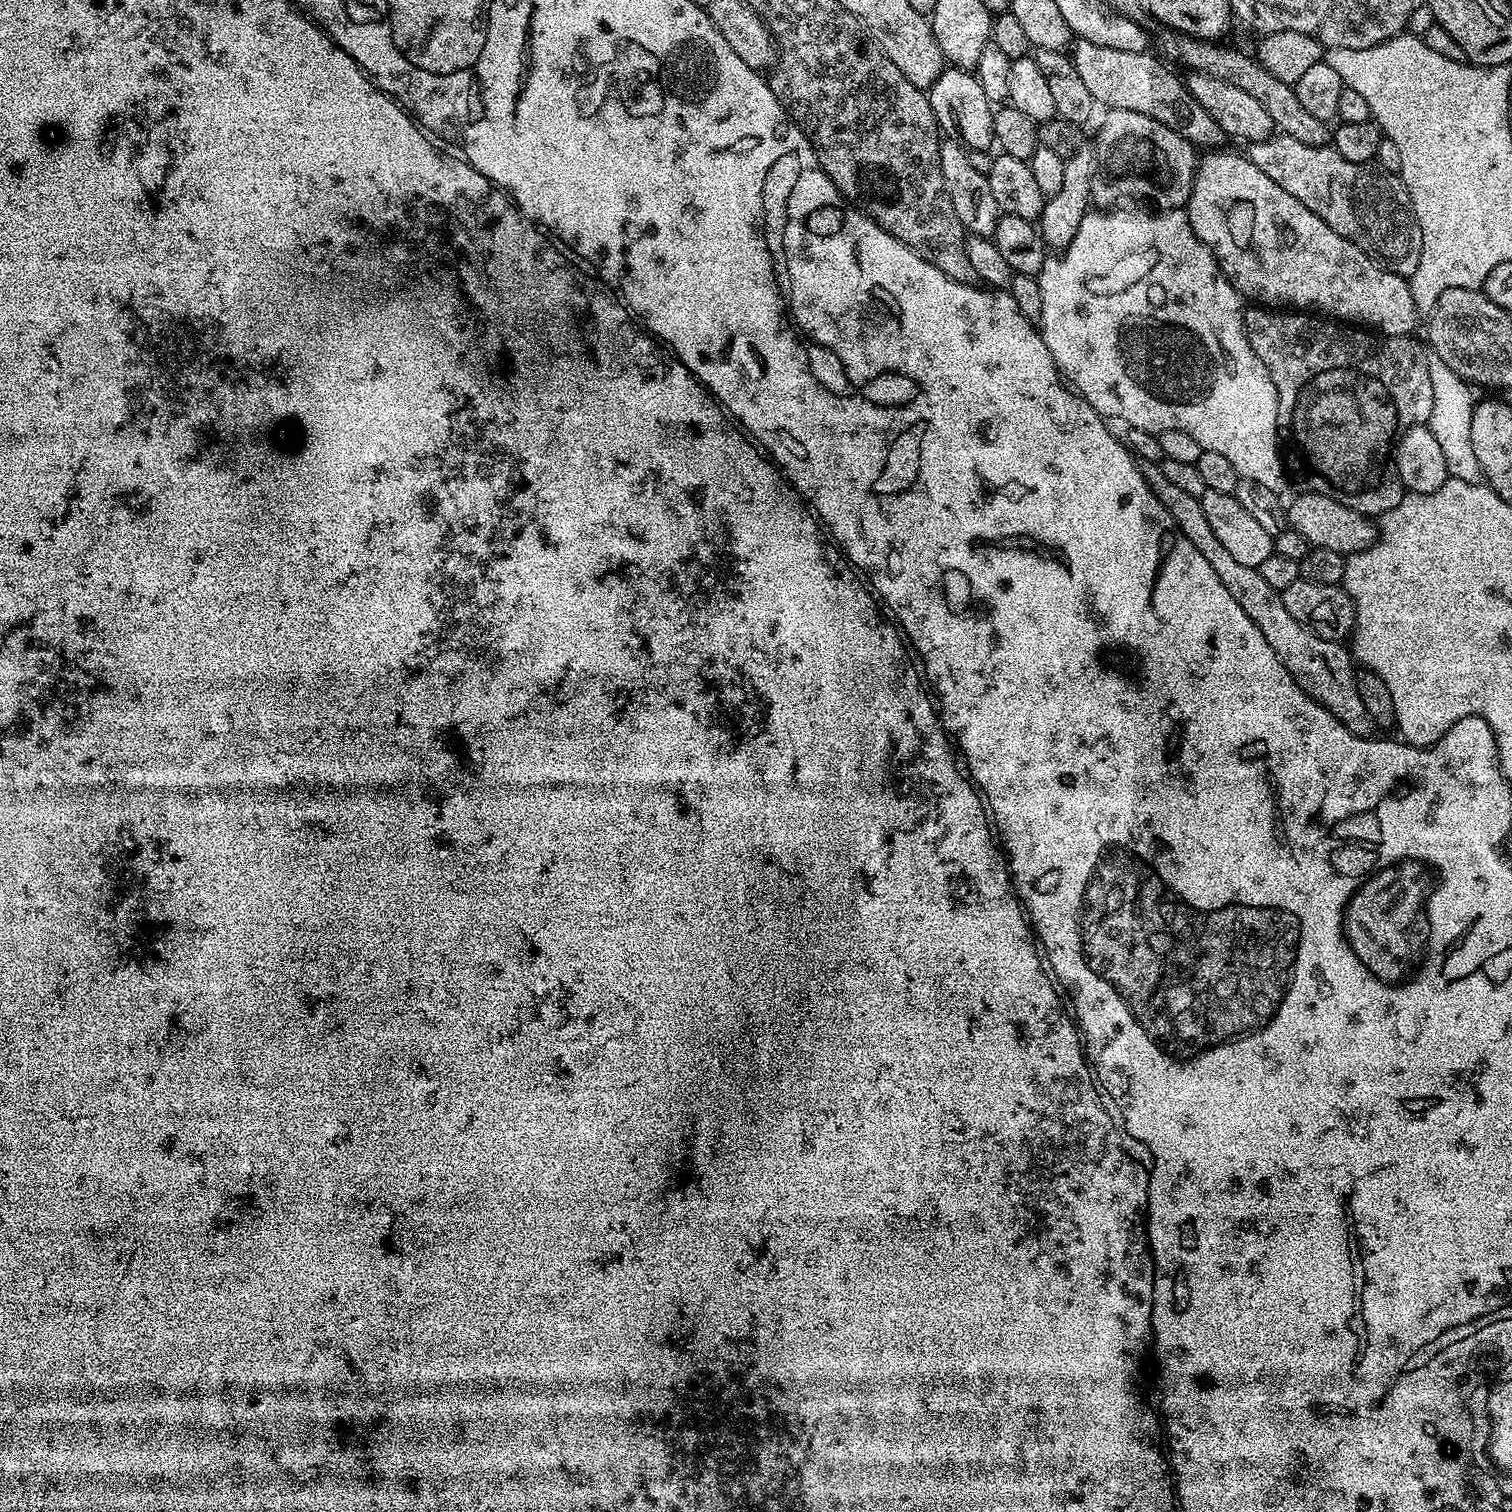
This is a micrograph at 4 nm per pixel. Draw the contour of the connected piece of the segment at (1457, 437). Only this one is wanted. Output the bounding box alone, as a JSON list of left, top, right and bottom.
[1427,354,1482,484]

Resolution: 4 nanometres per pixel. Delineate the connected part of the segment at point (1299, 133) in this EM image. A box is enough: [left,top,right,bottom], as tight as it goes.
[1158,30,1333,148]

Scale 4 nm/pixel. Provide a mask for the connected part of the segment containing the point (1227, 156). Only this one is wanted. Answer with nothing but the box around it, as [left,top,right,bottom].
[1186,150,1418,336]

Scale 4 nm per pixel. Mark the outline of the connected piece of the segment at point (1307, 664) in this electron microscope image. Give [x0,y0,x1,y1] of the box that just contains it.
[1140,463,1377,736]

